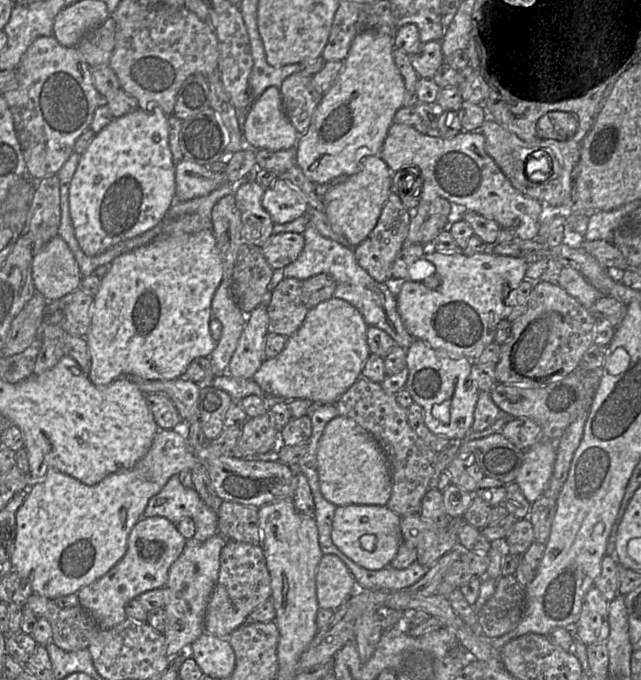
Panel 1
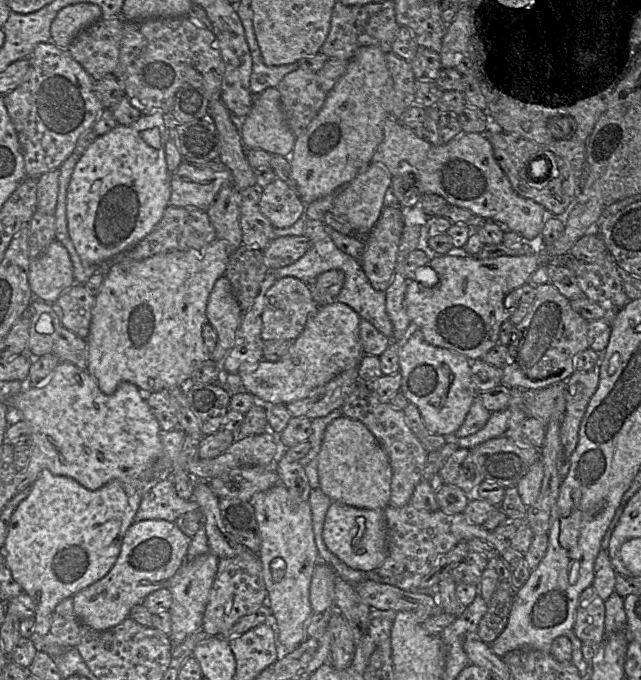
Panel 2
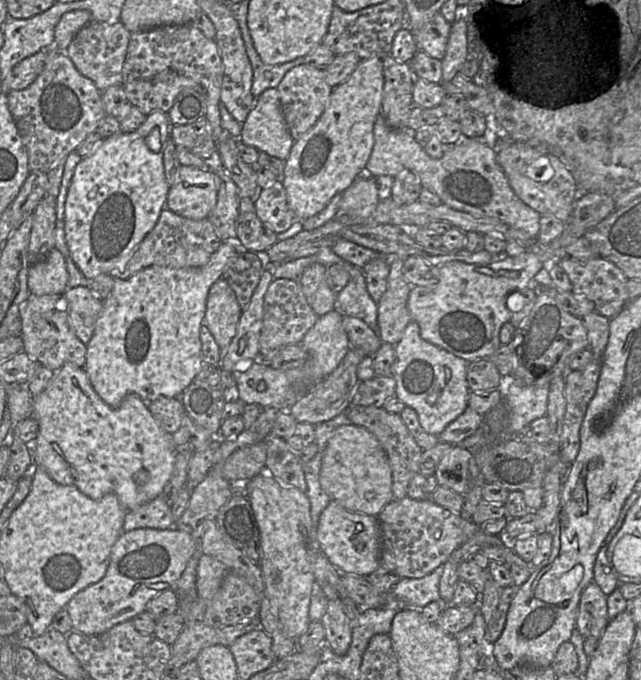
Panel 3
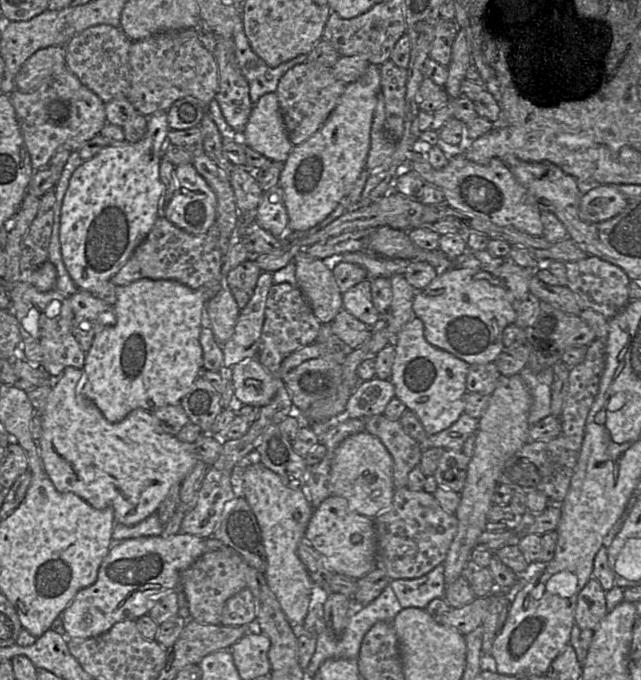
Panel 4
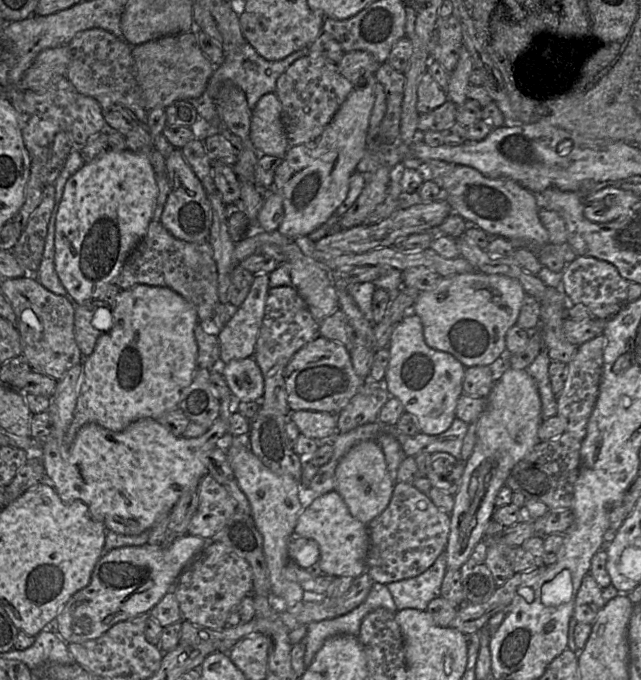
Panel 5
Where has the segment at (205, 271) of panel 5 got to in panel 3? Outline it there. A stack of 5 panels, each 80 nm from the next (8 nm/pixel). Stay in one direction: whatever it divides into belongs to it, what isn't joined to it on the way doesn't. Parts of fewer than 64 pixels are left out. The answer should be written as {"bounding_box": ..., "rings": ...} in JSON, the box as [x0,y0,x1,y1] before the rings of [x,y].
{"bounding_box":[108,207,221,280],"rings":[[[164,207],[155,227],[133,249],[127,258],[117,262],[116,267],[108,275],[113,279],[126,280],[150,266],[176,269],[202,267],[209,262],[221,242],[208,218],[202,220],[188,219]]]}

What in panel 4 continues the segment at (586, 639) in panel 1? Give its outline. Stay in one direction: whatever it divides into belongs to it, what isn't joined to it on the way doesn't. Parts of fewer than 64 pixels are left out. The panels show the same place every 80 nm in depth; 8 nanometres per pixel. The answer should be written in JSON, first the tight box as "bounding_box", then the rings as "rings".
{"bounding_box":[574,577,606,630],"rings":[[[591,577],[578,594],[574,611],[575,623],[580,630],[596,630],[606,616],[606,591]]]}

